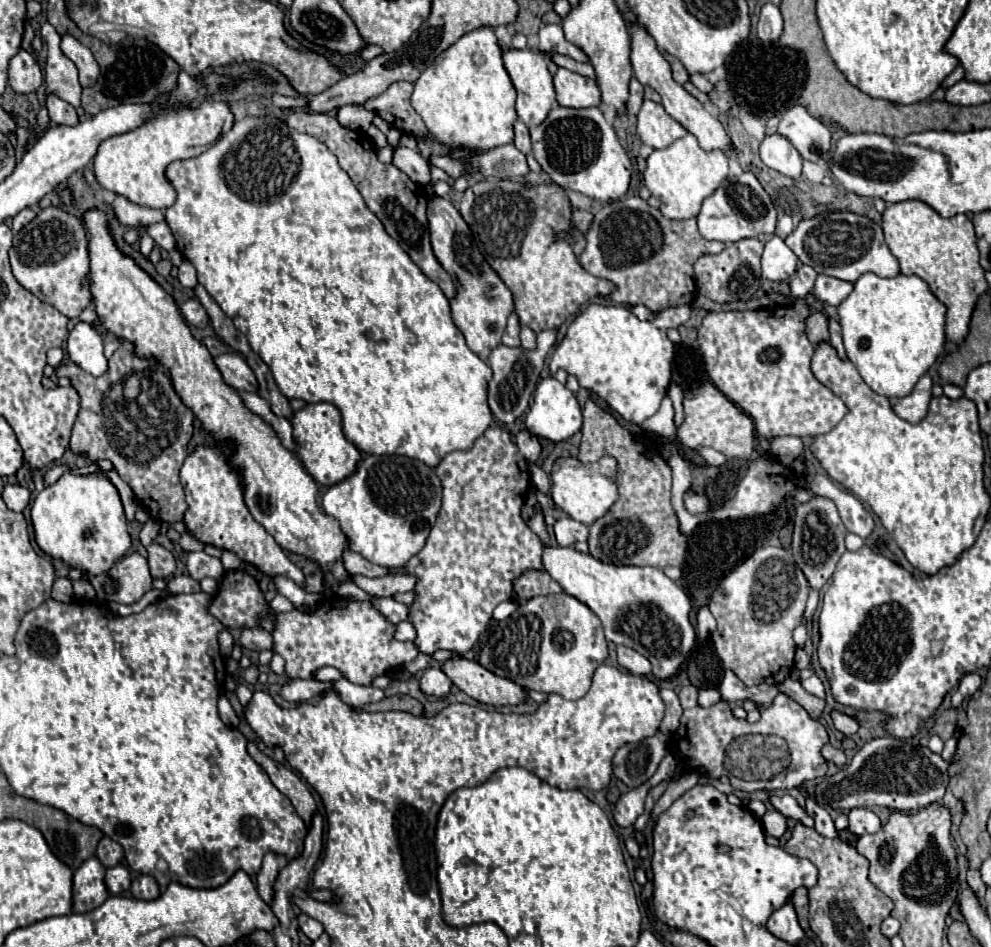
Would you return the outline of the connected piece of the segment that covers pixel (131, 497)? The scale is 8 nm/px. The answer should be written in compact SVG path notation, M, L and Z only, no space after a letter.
M109 472L109 478L111 482L115 484L115 488L119 490L119 496L123 500L123 506L125 506L125 514L127 514L127 520L133 522L135 520L135 510L137 510L137 500L135 500L135 494L133 490L119 478L117 472Z

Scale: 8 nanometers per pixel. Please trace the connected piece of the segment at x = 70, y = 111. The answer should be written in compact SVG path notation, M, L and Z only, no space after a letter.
M49 94L47 102L45 102L47 110L49 110L49 120L55 124L67 124L67 126L75 126L79 122L75 108L69 102L63 102L61 98L57 98L55 94Z

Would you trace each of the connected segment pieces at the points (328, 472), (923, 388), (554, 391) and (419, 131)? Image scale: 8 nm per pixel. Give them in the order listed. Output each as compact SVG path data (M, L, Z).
M329 402L305 404L299 412L293 414L291 426L293 426L293 440L295 440L297 452L301 456L301 462L319 486L329 488L329 486L345 480L345 476L349 476L355 470L361 454L343 436L341 412L333 404L329 404Z
M925 374L919 378L919 382L915 384L913 392L905 398L891 398L891 406L895 410L895 414L911 424L921 422L927 416L927 408L929 408L929 400L931 400L931 376Z
M549 376L549 378L541 380L541 384L537 386L537 390L533 394L533 406L529 408L529 412L525 416L525 424L531 434L559 442L559 440L571 438L575 432L581 430L583 416L581 416L581 408L579 408L575 394L567 386L557 382L553 376Z
M395 82L387 88L385 94L367 100L363 106L367 110L373 110L377 116L381 116L399 132L413 134L413 136L429 136L421 116L413 110L409 102L411 88L413 88L411 82Z

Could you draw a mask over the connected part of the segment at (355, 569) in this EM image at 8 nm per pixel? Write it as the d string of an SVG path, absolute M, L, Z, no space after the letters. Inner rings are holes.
M345 550L345 552L343 552L343 556L341 556L341 560L343 560L345 570L347 570L347 572L351 572L351 574L363 574L363 576L369 576L369 578L391 574L391 570L387 570L387 568L383 568L383 566L373 564L373 562L365 560L363 556L359 556L359 554L355 554L355 552L351 552L351 550Z

